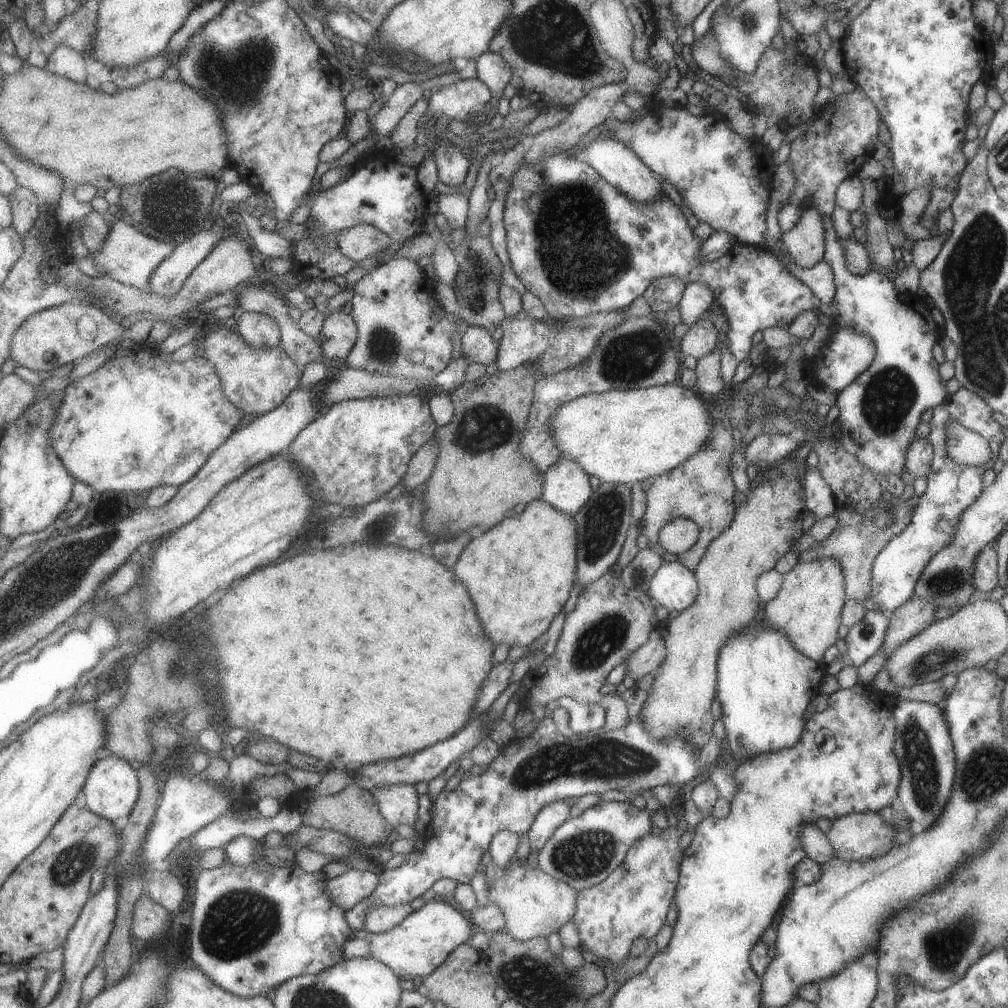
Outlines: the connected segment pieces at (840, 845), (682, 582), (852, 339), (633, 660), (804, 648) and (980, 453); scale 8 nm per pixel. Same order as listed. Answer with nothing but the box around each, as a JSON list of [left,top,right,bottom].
[[825,811,900,861],[647,562,698,613],[804,324,876,394],[626,633,666,679],[763,558,847,664],[946,420,992,466]]

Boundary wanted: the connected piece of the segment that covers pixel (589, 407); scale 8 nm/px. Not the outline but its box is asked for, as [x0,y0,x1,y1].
[552,382,712,484]

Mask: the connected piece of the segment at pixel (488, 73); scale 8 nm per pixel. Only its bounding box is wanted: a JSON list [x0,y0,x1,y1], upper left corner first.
[478,50,513,99]

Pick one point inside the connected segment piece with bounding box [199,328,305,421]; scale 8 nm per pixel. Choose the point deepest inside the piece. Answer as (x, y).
(258, 380)

